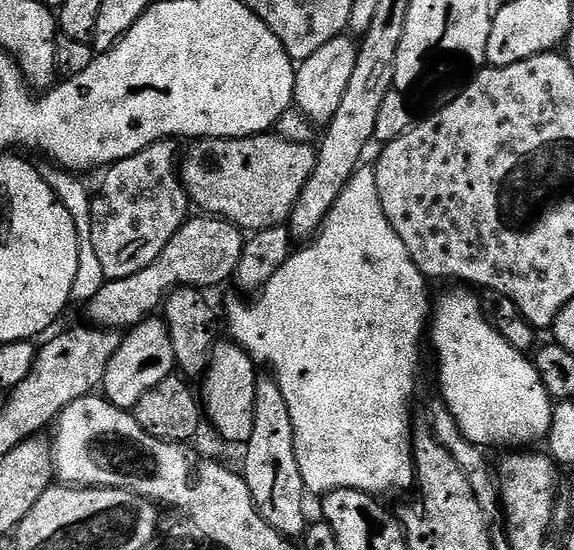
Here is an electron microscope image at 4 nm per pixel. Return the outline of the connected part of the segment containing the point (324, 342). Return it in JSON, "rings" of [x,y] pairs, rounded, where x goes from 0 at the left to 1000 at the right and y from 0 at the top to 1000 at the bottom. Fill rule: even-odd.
{"rings":[[[629,298],[620,316],[603,333],[589,369],[564,400],[551,436],[517,451],[500,478],[460,516],[460,524],[444,535],[439,555],[432,547],[404,547],[397,555],[395,611],[436,644],[448,665],[474,664],[472,676],[481,687],[484,704],[505,740],[505,762],[512,769],[516,793],[516,825],[519,849],[526,856],[526,878],[538,898],[580,896],[591,889],[615,889],[632,896],[664,900],[662,896],[697,896],[702,889],[720,887],[725,873],[725,835],[721,829],[721,771],[718,744],[711,735],[725,715],[725,669],[732,664],[732,611],[740,611],[742,593],[749,584],[749,547],[746,555],[746,518],[737,496],[728,493],[707,442],[693,435],[679,398],[666,384],[666,362],[659,362],[659,325],[646,298]]]}

